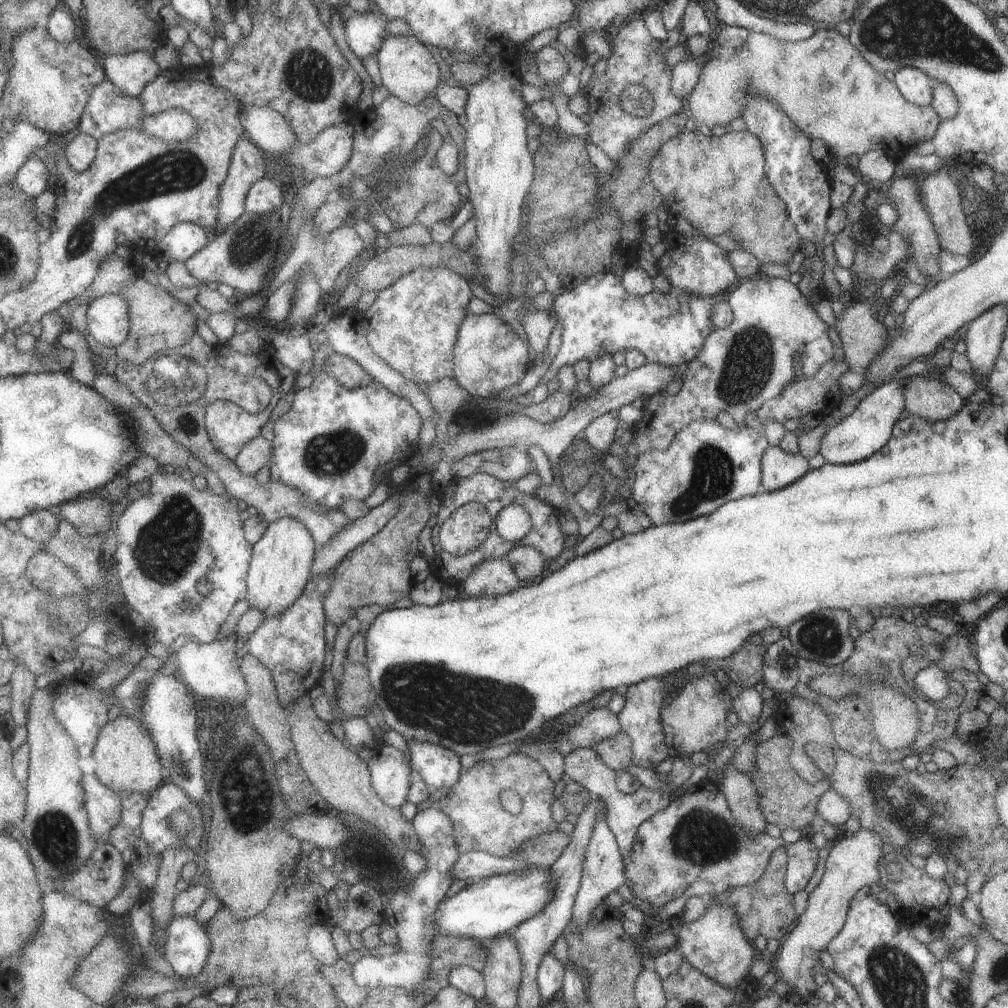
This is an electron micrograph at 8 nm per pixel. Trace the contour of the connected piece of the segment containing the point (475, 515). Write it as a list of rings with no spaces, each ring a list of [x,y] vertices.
[[[468,503],[459,508],[443,524],[445,528],[451,528],[453,555],[463,555],[482,548],[493,522],[489,510],[482,503]]]

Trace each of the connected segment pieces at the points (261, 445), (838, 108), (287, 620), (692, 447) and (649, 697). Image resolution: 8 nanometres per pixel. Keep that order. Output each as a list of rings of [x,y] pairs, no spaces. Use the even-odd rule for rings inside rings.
[[[270,433],[255,438],[250,444],[247,444],[241,454],[237,456],[236,464],[242,473],[247,476],[257,476],[257,472],[272,462],[274,448],[271,442]]]
[[[817,29],[811,38],[797,42],[781,42],[765,34],[749,33],[729,58],[709,59],[703,66],[701,76],[687,98],[690,118],[708,129],[715,125],[728,128],[731,120],[741,117],[749,94],[763,96],[779,106],[810,140],[822,140],[828,146],[831,159],[838,161],[878,149],[896,163],[913,151],[919,140],[931,140],[940,122],[931,106],[914,106],[907,102],[895,84],[874,70],[851,46],[844,29]]]
[[[335,571],[317,576],[311,580],[305,594],[279,616],[267,618],[259,629],[250,635],[248,639],[248,652],[257,656],[274,673],[279,698],[285,709],[291,710],[291,704],[295,704],[303,694],[308,694],[313,688],[321,684],[325,667],[326,609],[327,592],[331,591]]]
[[[695,418],[683,430],[673,436],[666,450],[647,450],[632,458],[633,486],[629,506],[650,519],[651,525],[685,523],[686,521],[707,516],[719,506],[745,496],[761,495],[760,461],[768,448],[762,432],[748,426],[734,430],[721,426],[716,420]]]
[[[664,677],[647,678],[637,684],[630,685],[622,690],[625,699],[623,709],[617,714],[620,731],[626,733],[631,740],[631,752],[633,759],[631,764],[643,769],[655,769],[659,762],[674,754],[670,747],[666,746],[660,720],[661,706],[667,696],[675,696],[678,691],[667,684]]]

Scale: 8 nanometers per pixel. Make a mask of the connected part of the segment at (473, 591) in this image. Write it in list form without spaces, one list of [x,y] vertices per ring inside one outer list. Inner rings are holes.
[[[507,555],[501,558],[491,556],[478,568],[472,568],[471,574],[463,581],[463,590],[469,597],[502,596],[524,584]]]

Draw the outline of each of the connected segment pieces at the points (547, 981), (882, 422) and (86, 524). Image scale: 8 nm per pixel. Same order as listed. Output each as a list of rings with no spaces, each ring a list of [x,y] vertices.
[[[551,952],[545,954],[541,966],[539,966],[538,984],[542,998],[546,1003],[553,1002],[561,996],[566,976],[566,965]]]
[[[901,377],[883,383],[875,387],[874,391],[865,396],[855,410],[845,416],[843,420],[837,422],[833,428],[828,428],[825,436],[821,438],[818,454],[825,463],[843,465],[865,460],[873,452],[880,450],[889,438],[891,438],[892,427],[895,422],[904,417],[903,388],[907,384],[909,377]]]
[[[96,493],[81,496],[71,503],[60,506],[61,519],[71,522],[83,536],[107,534],[115,529],[111,502],[99,498]]]

